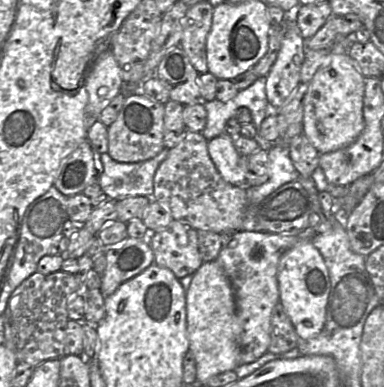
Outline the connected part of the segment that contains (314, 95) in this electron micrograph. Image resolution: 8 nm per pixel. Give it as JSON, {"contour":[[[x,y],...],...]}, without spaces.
{"contour":[[[347,52],[332,53],[310,81],[303,99],[303,134],[320,154],[351,145],[364,129],[365,77]]]}

